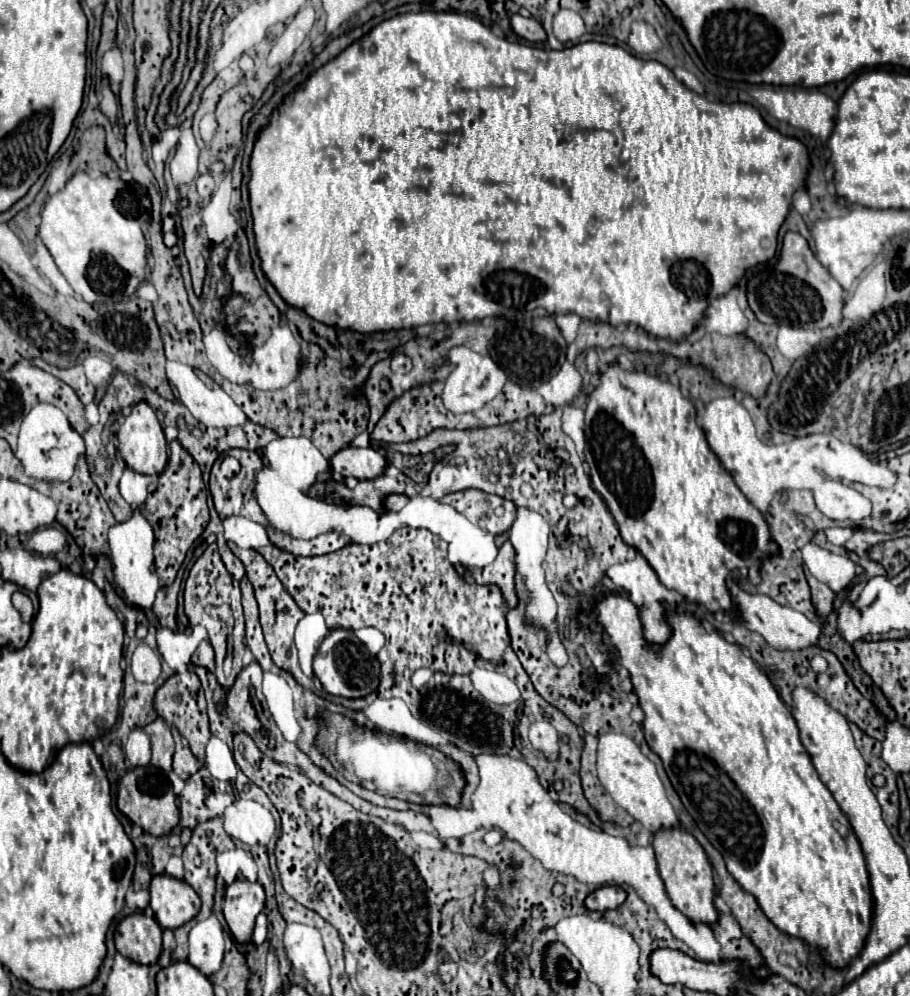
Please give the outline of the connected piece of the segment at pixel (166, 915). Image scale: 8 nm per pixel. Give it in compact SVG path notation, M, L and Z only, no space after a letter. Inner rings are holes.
M156 874L150 882L150 908L162 928L178 928L192 920L200 912L200 898L190 884L168 874Z

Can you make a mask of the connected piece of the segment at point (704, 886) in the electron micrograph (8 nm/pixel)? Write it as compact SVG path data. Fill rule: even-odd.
M662 828L654 834L652 840L656 862L660 868L660 878L664 880L664 886L668 890L670 902L690 920L712 924L718 918L718 910L714 908L714 878L712 878L712 866L708 862L708 856L704 848L698 844L698 840L684 828Z

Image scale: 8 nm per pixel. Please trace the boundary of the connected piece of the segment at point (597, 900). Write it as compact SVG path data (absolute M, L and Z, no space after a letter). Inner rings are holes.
M606 886L606 888L600 888L594 894L590 894L584 904L588 910L604 912L608 908L620 906L620 902L624 902L624 890L618 886Z

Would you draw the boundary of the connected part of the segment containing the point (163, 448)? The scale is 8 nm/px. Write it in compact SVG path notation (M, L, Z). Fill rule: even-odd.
M142 400L142 402L132 406L132 412L120 424L118 442L120 442L118 452L122 454L128 468L132 468L132 470L136 470L140 474L150 474L150 476L156 476L156 474L160 474L164 470L164 466L168 462L168 444L166 444L162 426L158 422L156 410L148 402Z

